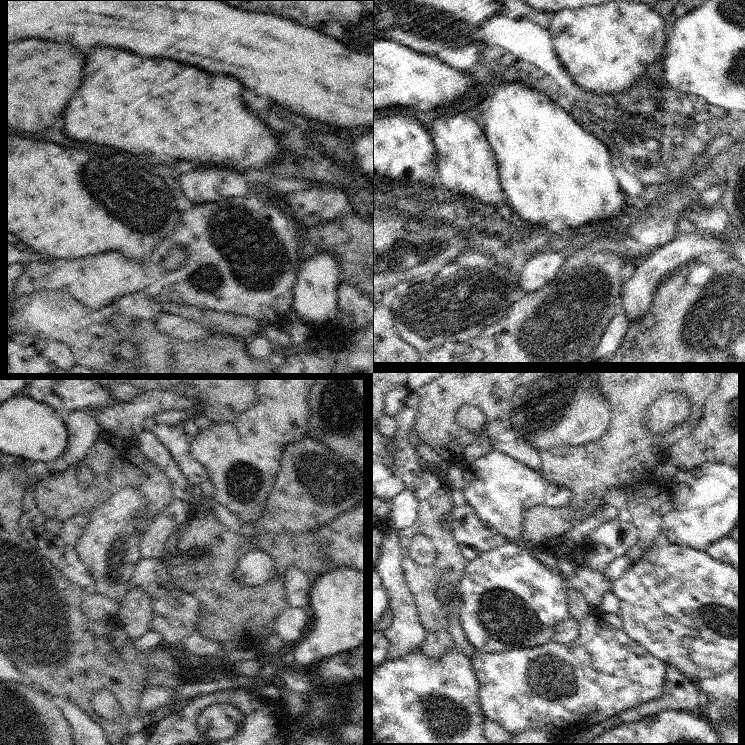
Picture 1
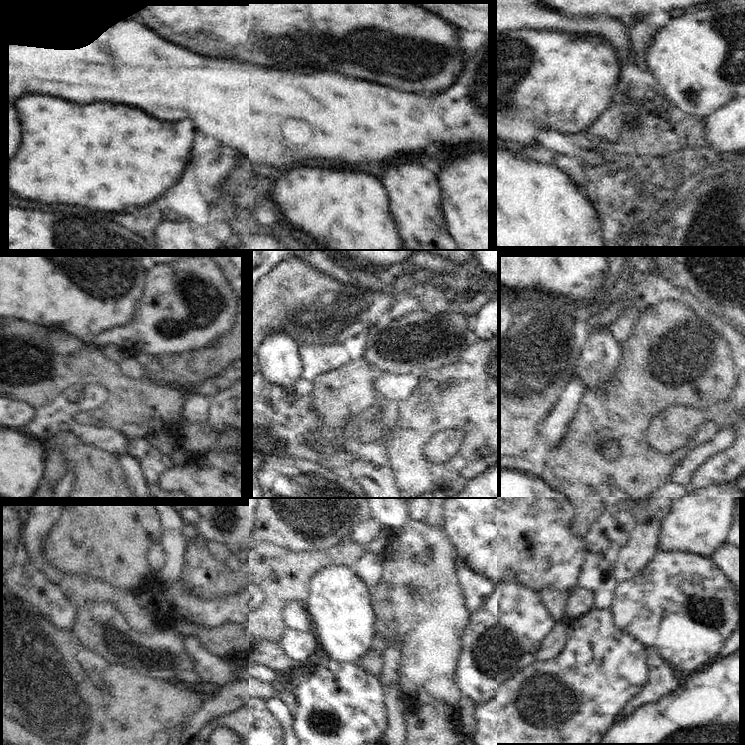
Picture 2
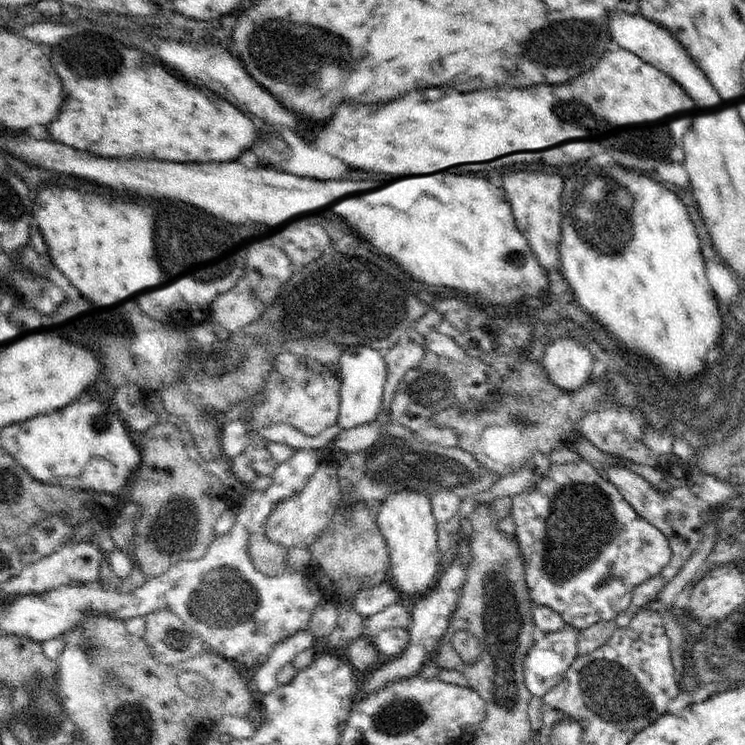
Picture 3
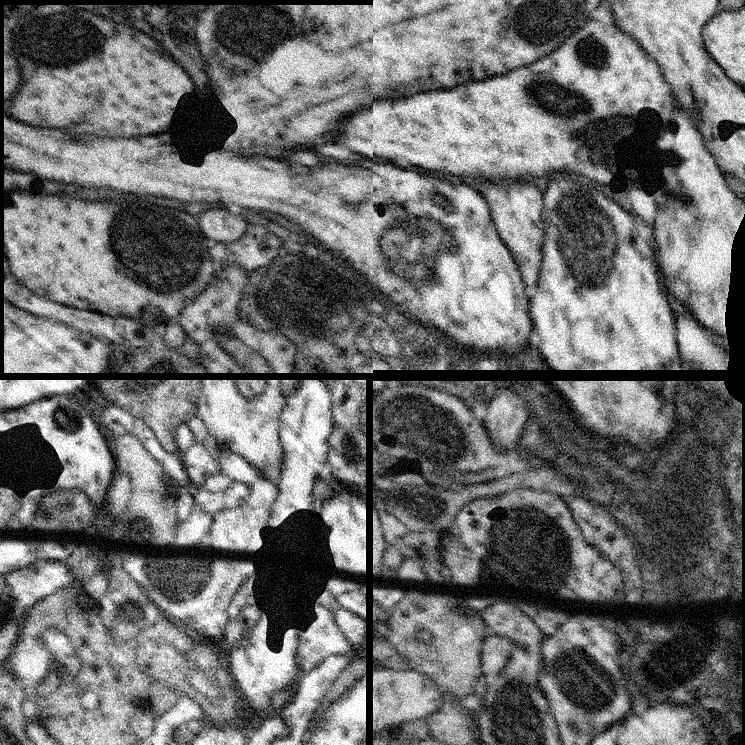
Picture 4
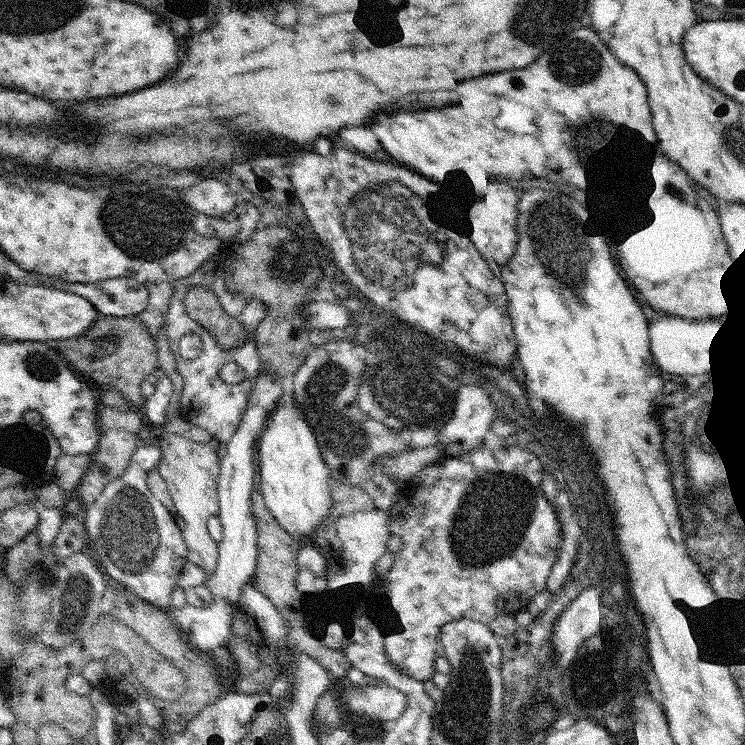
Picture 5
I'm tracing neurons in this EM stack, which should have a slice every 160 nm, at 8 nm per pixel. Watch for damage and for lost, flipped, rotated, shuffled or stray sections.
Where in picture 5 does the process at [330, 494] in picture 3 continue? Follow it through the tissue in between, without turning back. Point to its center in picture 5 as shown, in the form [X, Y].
[191, 473]

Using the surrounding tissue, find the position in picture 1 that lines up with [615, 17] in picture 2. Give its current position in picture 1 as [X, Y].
[655, 3]

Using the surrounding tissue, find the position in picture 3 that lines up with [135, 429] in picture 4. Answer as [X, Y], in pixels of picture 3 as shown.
[176, 433]

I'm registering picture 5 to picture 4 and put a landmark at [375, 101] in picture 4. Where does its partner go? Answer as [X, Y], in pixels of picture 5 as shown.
[370, 88]

